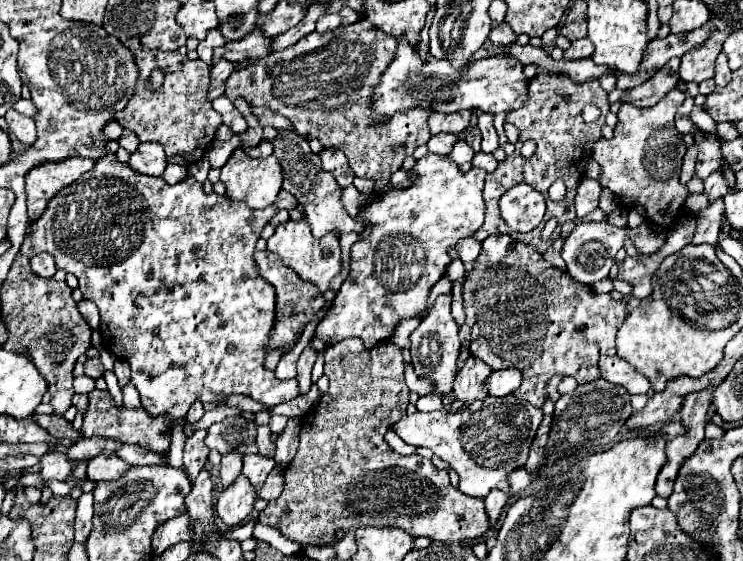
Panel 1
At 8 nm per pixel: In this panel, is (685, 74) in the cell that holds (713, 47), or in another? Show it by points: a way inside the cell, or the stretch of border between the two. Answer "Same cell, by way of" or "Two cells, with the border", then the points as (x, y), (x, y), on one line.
Same cell, by way of (702, 65)

